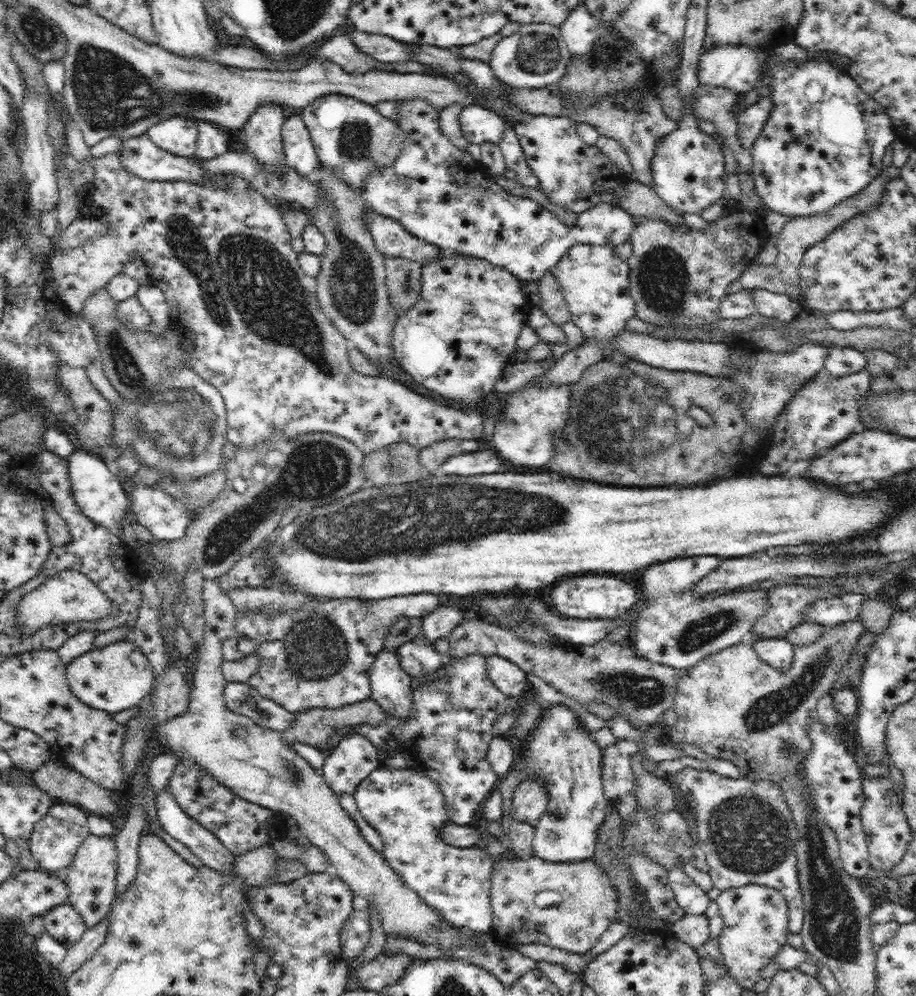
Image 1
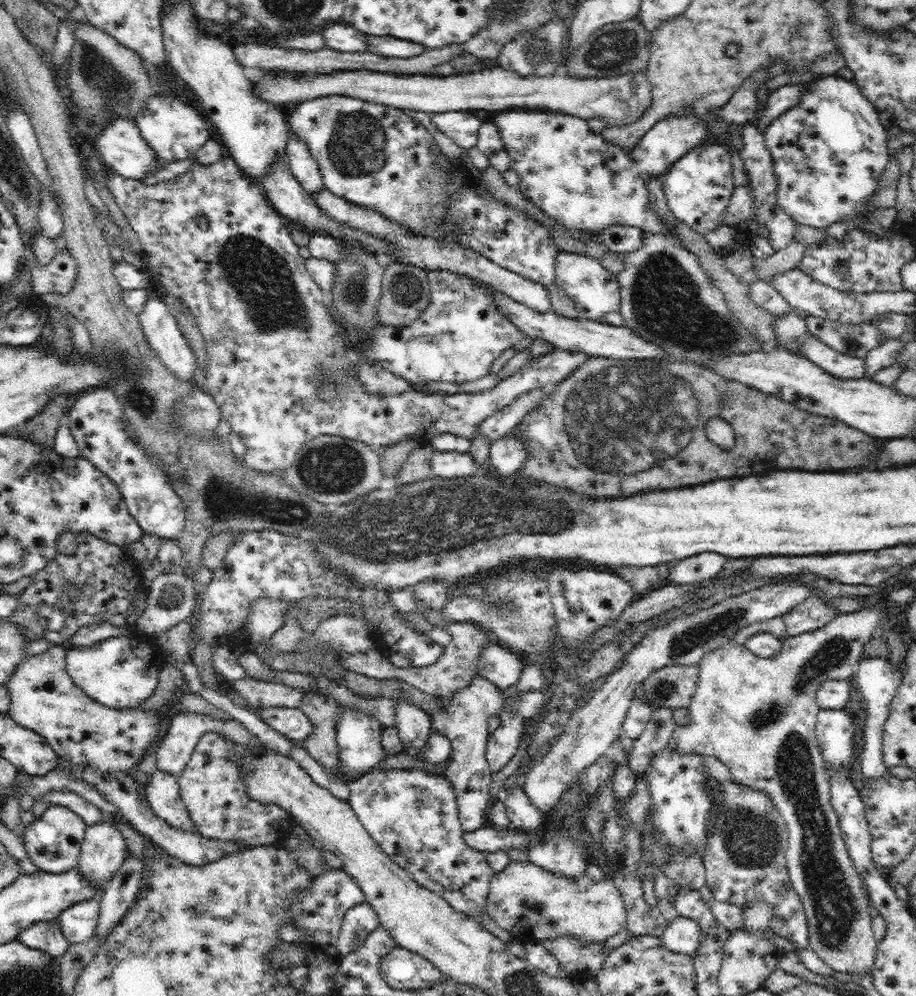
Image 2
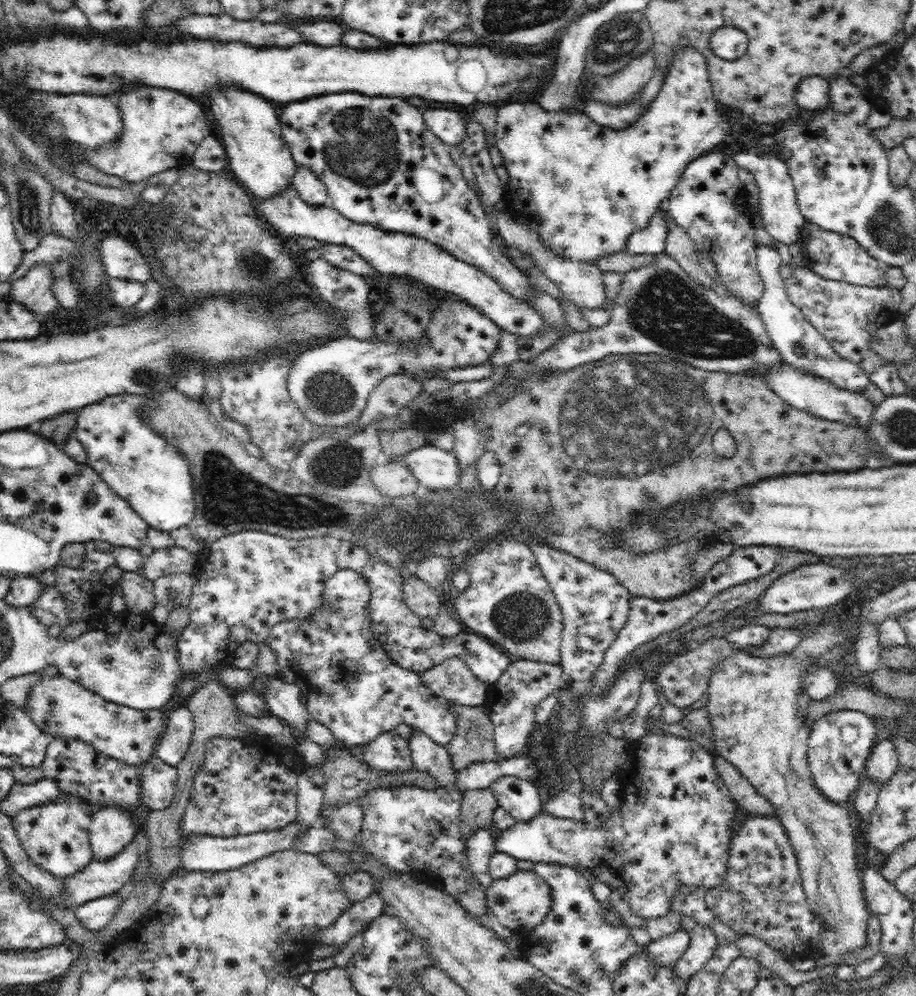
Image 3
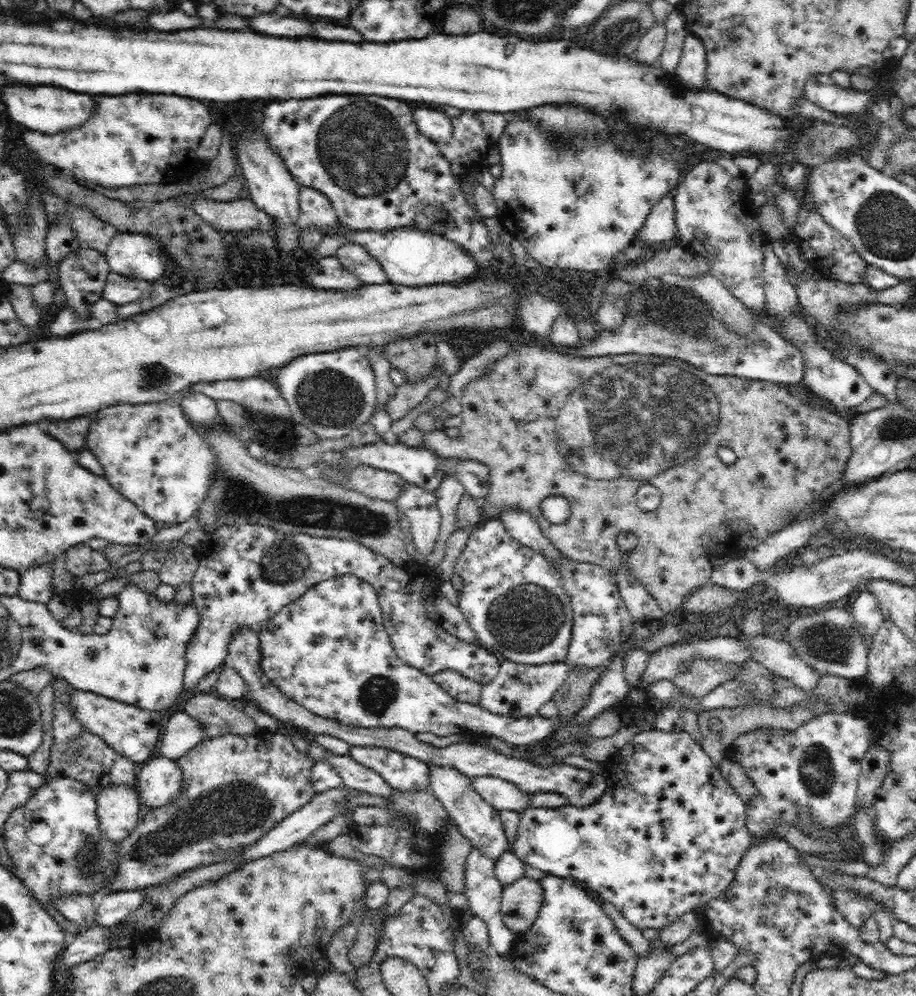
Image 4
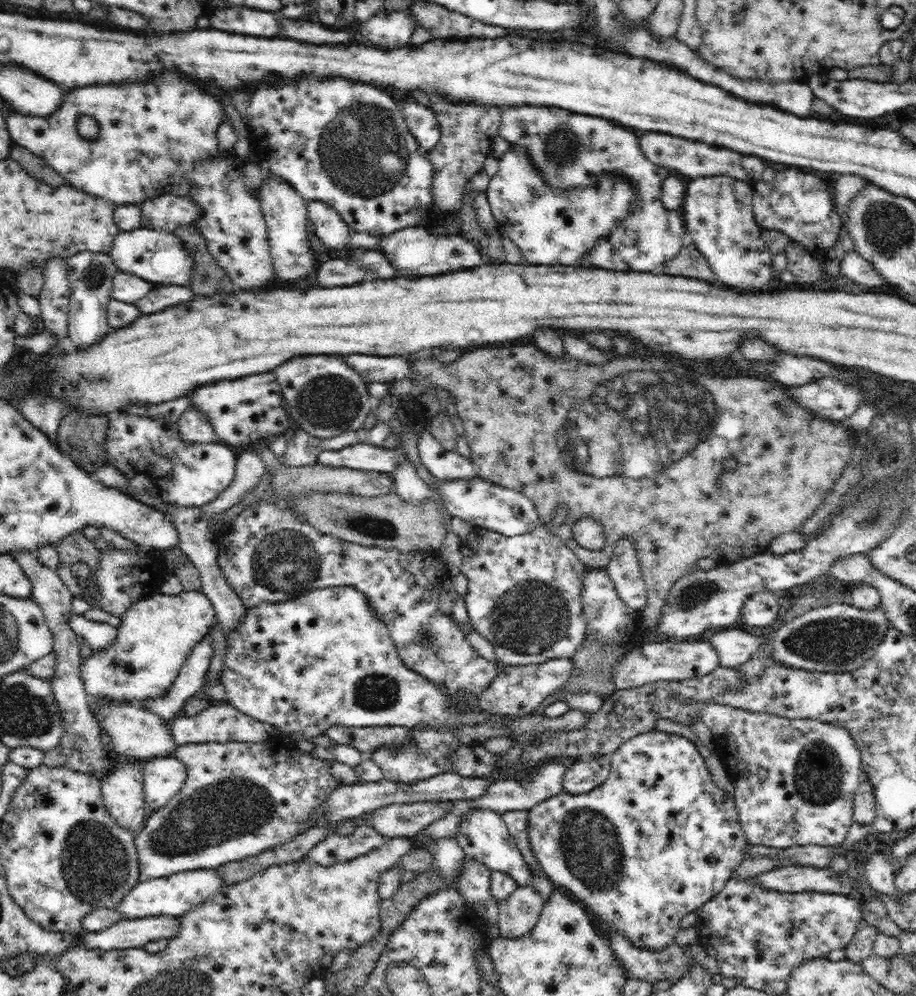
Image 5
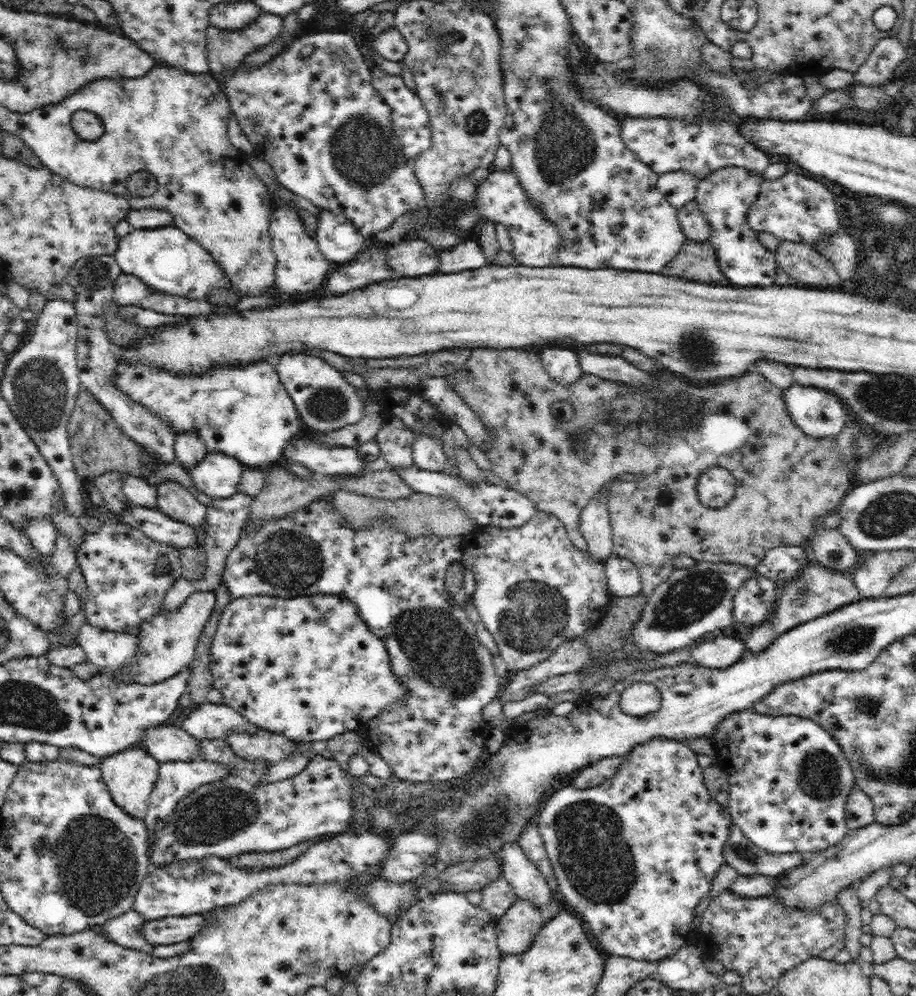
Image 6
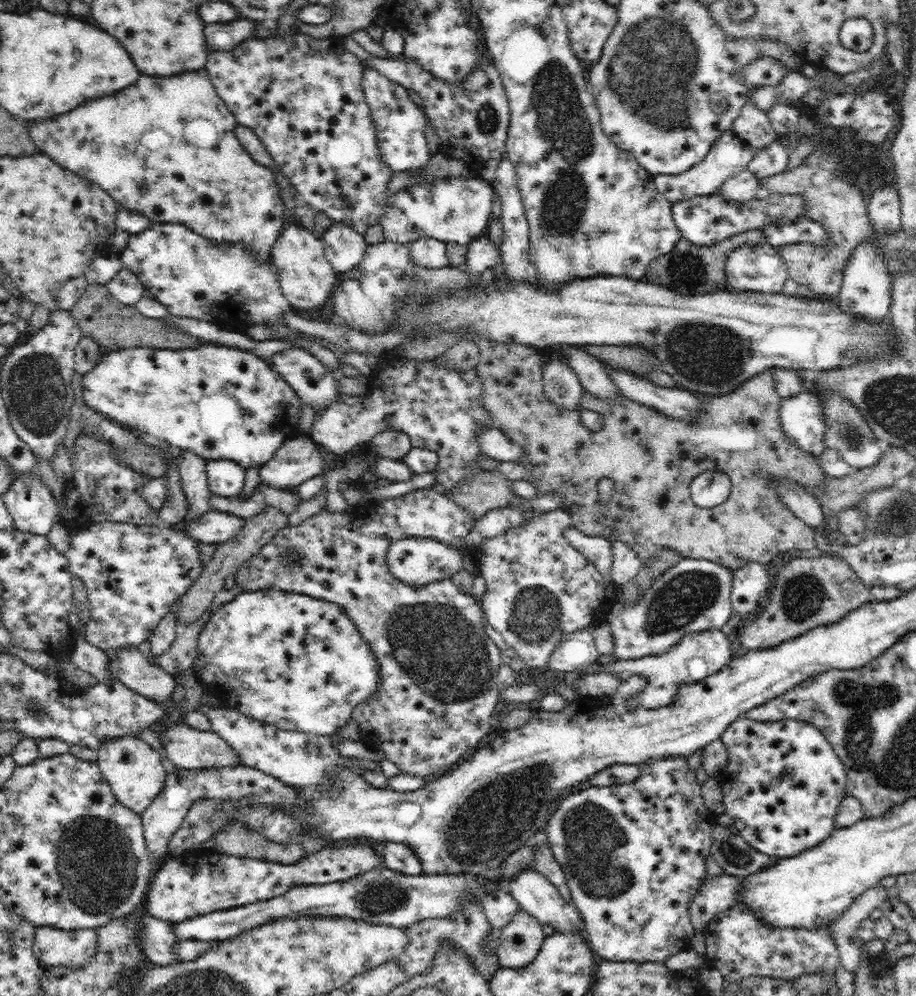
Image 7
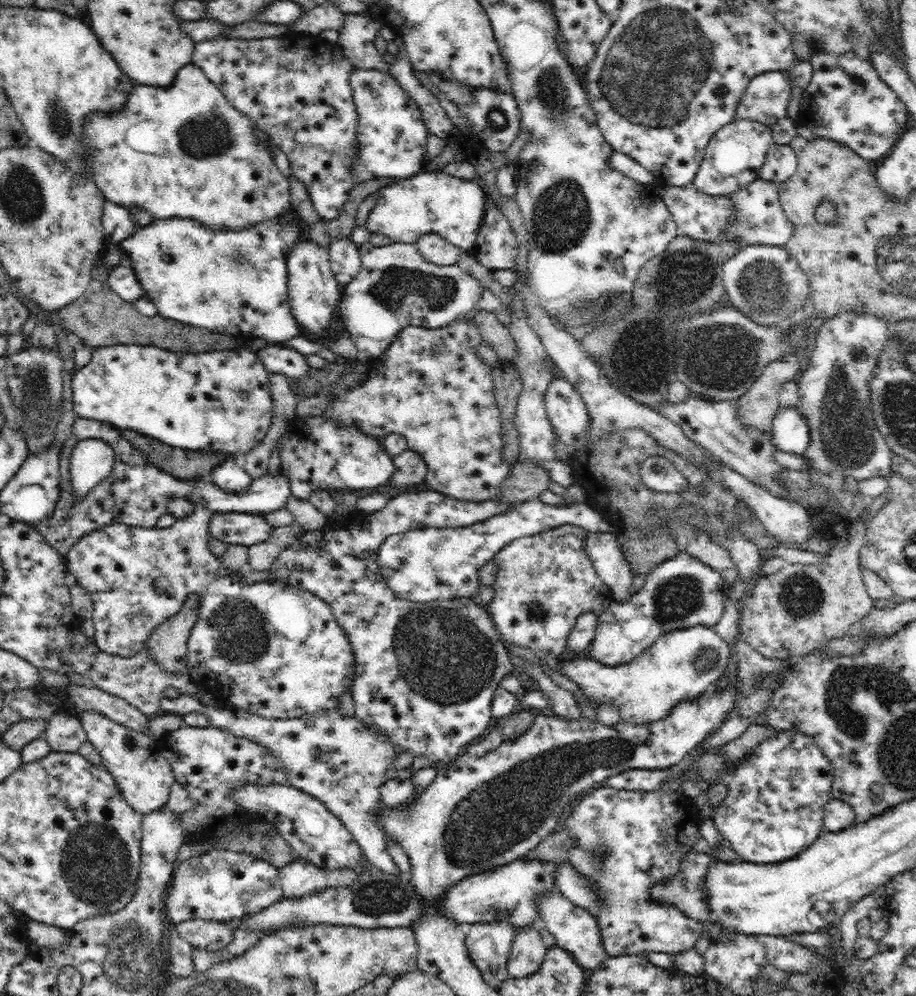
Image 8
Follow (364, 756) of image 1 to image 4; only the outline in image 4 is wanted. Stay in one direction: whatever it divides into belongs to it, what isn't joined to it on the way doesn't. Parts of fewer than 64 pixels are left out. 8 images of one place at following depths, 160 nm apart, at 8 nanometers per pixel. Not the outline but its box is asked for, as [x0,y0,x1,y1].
[258,573,560,746]

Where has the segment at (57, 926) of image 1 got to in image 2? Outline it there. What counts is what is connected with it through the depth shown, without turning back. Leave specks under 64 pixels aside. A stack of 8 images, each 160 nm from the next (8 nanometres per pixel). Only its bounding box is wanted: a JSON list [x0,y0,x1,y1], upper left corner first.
[57,899,100,944]

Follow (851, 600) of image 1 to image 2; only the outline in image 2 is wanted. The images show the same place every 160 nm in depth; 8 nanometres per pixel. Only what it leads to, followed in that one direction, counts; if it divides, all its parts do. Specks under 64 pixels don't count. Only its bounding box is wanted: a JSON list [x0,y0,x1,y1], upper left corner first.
[783,596,836,636]

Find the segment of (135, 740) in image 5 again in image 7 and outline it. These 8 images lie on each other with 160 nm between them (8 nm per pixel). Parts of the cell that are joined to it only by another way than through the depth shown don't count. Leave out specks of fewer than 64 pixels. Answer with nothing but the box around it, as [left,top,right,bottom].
[160,723,242,771]

